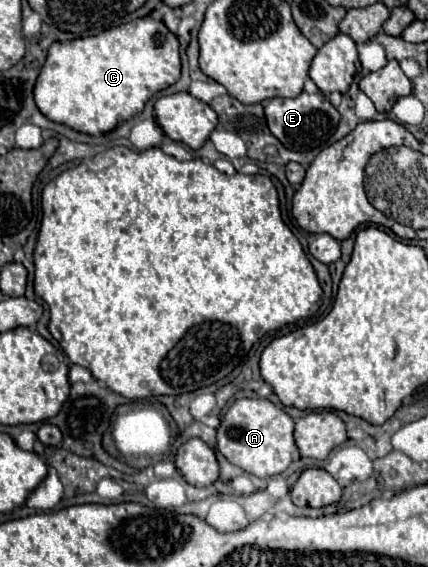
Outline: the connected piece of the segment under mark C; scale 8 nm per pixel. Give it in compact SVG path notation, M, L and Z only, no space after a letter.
M146 16L146 18L138 18L138 20L112 27L110 30L104 30L96 36L54 42L38 74L38 82L34 86L34 102L38 110L52 122L66 124L72 130L96 136L96 134L114 130L120 120L126 122L138 112L142 112L148 98L172 86L178 78L180 78L178 38L162 22L156 22L150 16Z

